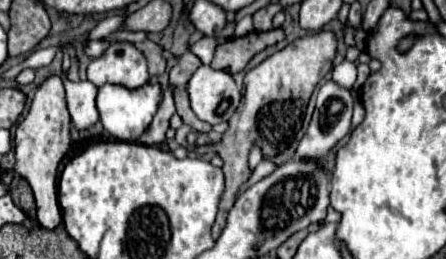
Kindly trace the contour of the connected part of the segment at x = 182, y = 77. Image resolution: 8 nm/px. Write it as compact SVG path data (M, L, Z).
M189 50L179 58L179 62L169 70L169 88L173 90L175 108L177 108L177 114L181 116L181 120L183 120L183 124L189 124L197 132L211 132L211 126L207 122L199 120L191 112L191 106L189 106L189 100L187 100L189 72L199 68L199 64L193 64L193 60L195 60L195 56L189 54Z

